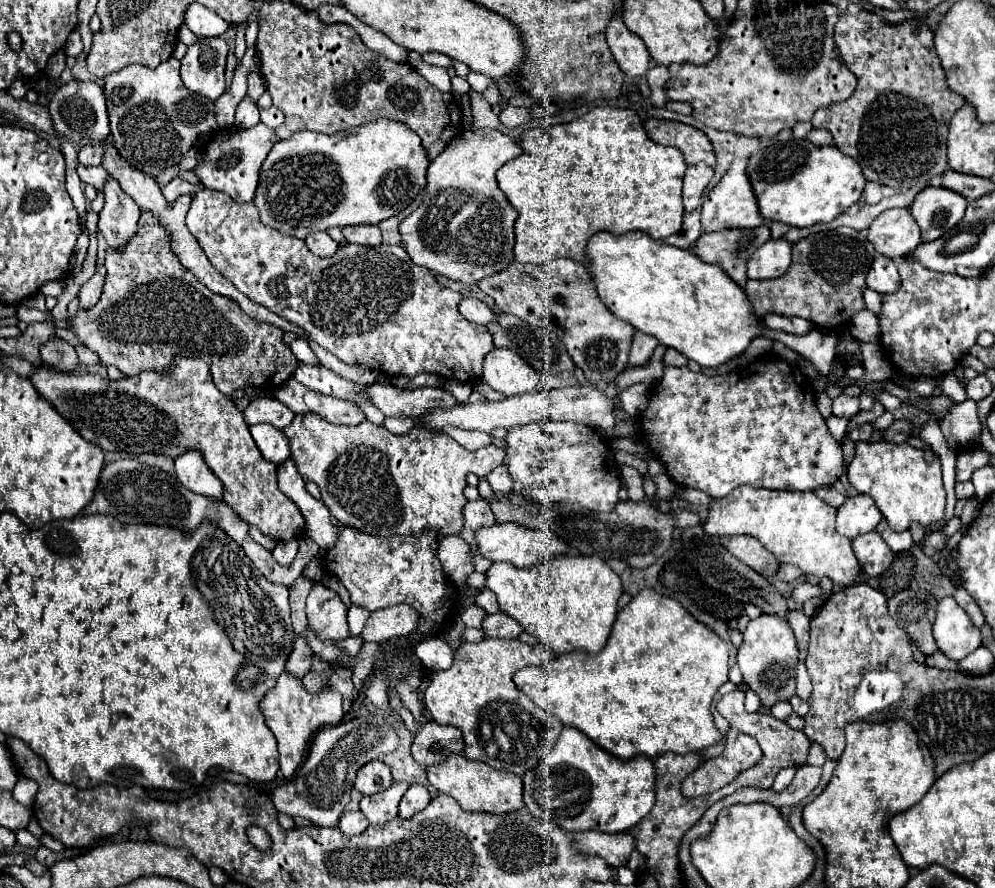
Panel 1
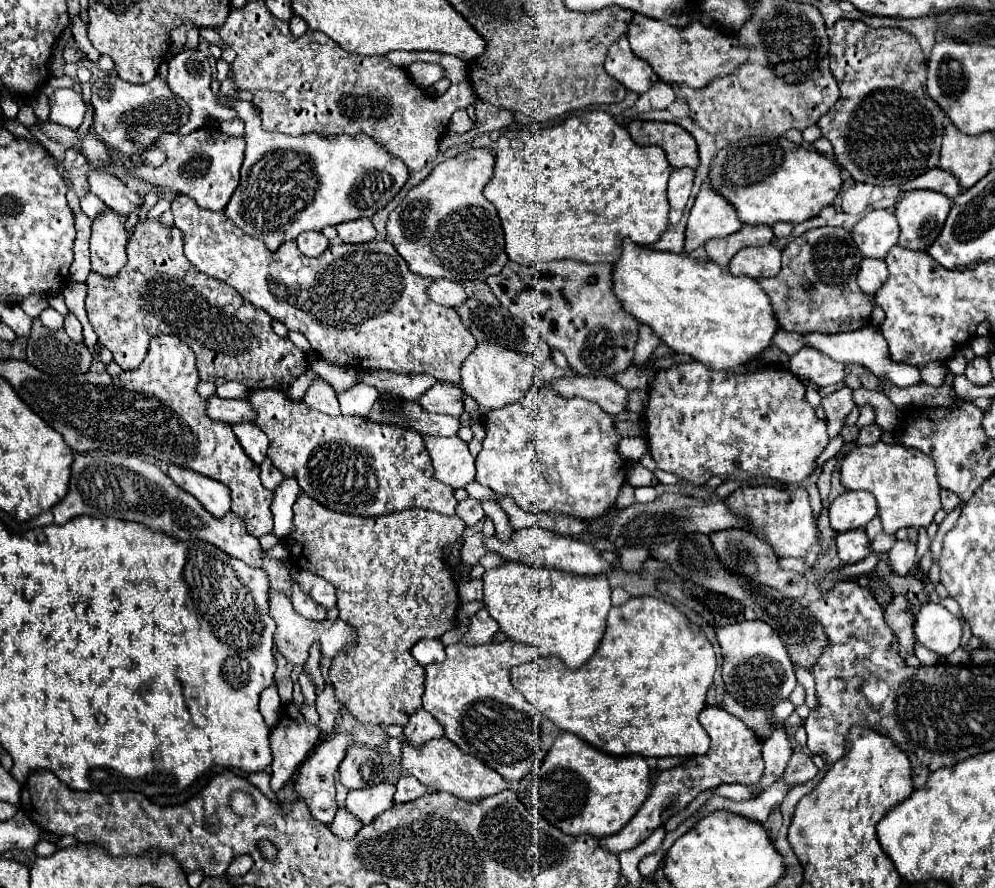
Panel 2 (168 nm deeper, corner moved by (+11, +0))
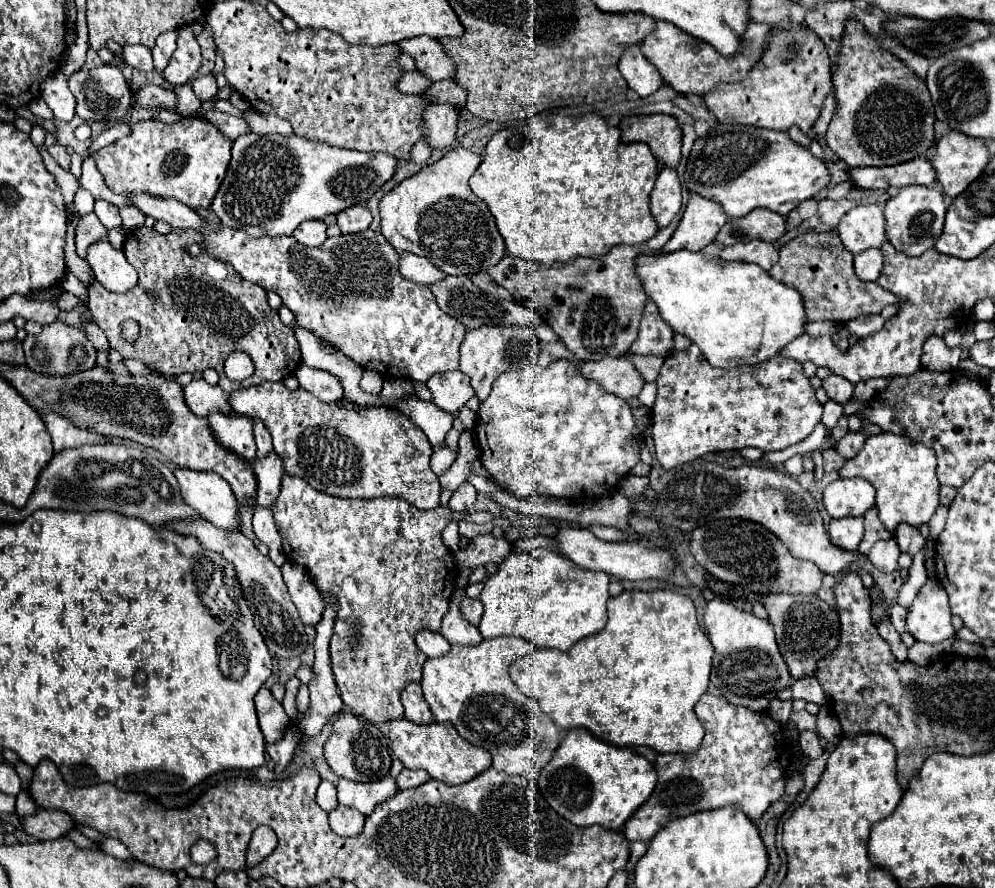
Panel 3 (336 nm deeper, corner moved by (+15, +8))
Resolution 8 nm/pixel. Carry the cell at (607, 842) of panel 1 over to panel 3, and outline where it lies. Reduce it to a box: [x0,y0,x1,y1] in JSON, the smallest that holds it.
[624,695,789,841]

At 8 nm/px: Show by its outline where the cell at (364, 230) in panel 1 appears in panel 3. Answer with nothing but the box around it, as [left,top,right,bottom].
[338,205,372,233]

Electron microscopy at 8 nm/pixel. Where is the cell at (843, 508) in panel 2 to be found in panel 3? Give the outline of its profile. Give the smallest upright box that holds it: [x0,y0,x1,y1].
[824,477,876,517]

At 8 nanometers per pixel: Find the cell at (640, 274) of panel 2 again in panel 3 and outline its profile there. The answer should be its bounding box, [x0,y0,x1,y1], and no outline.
[636,249,808,367]

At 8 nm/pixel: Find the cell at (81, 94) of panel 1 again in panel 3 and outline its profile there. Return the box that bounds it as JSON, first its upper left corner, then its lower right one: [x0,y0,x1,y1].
[42,71,76,121]

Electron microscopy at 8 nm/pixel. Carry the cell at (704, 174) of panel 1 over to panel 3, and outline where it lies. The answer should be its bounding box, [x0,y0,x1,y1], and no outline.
[650,169,682,227]

